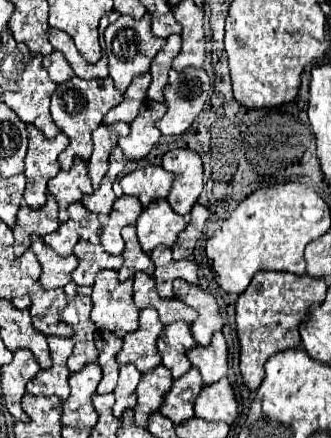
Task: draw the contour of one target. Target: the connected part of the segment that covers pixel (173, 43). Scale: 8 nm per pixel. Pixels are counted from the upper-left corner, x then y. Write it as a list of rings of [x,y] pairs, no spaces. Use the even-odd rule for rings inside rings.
[[[173,34],[167,38],[167,44],[159,50],[159,54],[153,58],[151,62],[151,86],[149,86],[149,92],[147,96],[155,102],[163,102],[163,88],[165,88],[165,82],[167,82],[167,72],[171,68],[171,62],[173,58],[179,54],[181,50],[181,36],[179,34]]]

